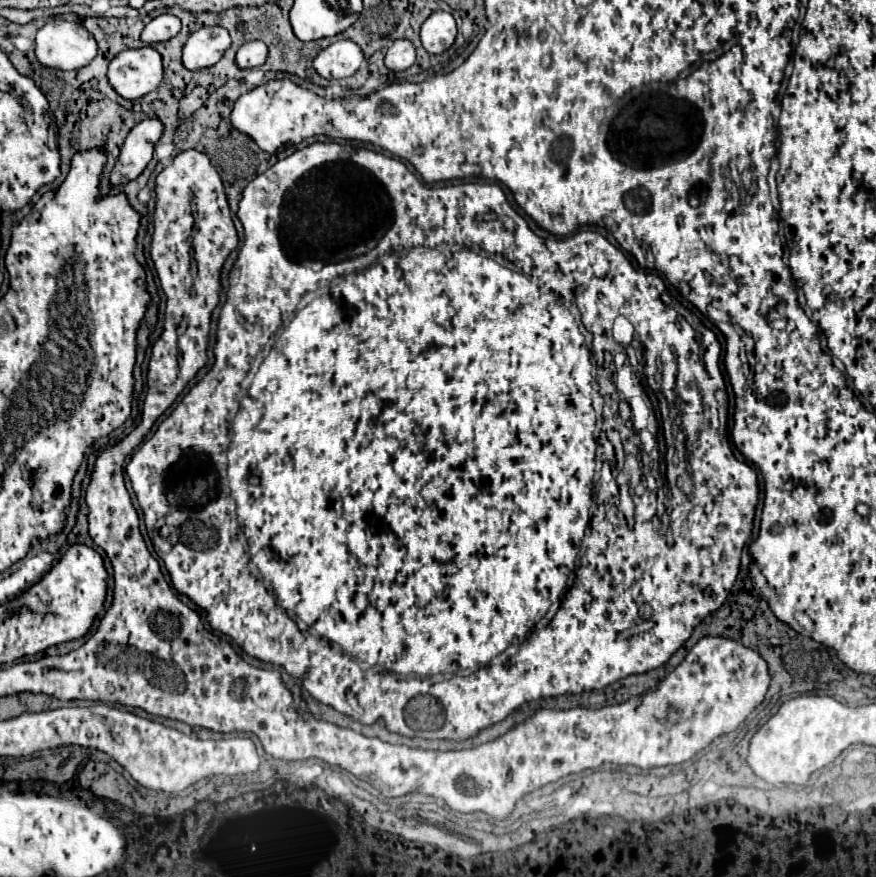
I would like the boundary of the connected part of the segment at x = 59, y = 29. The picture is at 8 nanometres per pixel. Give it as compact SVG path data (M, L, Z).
M46 23L36 33L36 57L44 67L80 69L96 57L96 41L80 23Z

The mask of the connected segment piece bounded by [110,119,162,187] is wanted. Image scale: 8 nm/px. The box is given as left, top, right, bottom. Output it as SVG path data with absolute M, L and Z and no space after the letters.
M144 119L142 123L132 127L110 173L110 183L114 187L136 179L146 169L146 165L152 161L154 145L160 135L162 123L158 119Z

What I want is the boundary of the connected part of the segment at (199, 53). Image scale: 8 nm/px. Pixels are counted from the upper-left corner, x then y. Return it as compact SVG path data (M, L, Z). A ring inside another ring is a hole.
M202 27L194 31L182 47L182 63L186 69L204 69L220 61L230 47L230 35L224 27Z

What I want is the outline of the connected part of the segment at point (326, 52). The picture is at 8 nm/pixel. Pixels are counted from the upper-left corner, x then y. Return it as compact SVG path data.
M346 39L336 41L322 49L312 65L324 79L342 79L354 75L360 69L362 61L364 61L362 49L354 41Z

